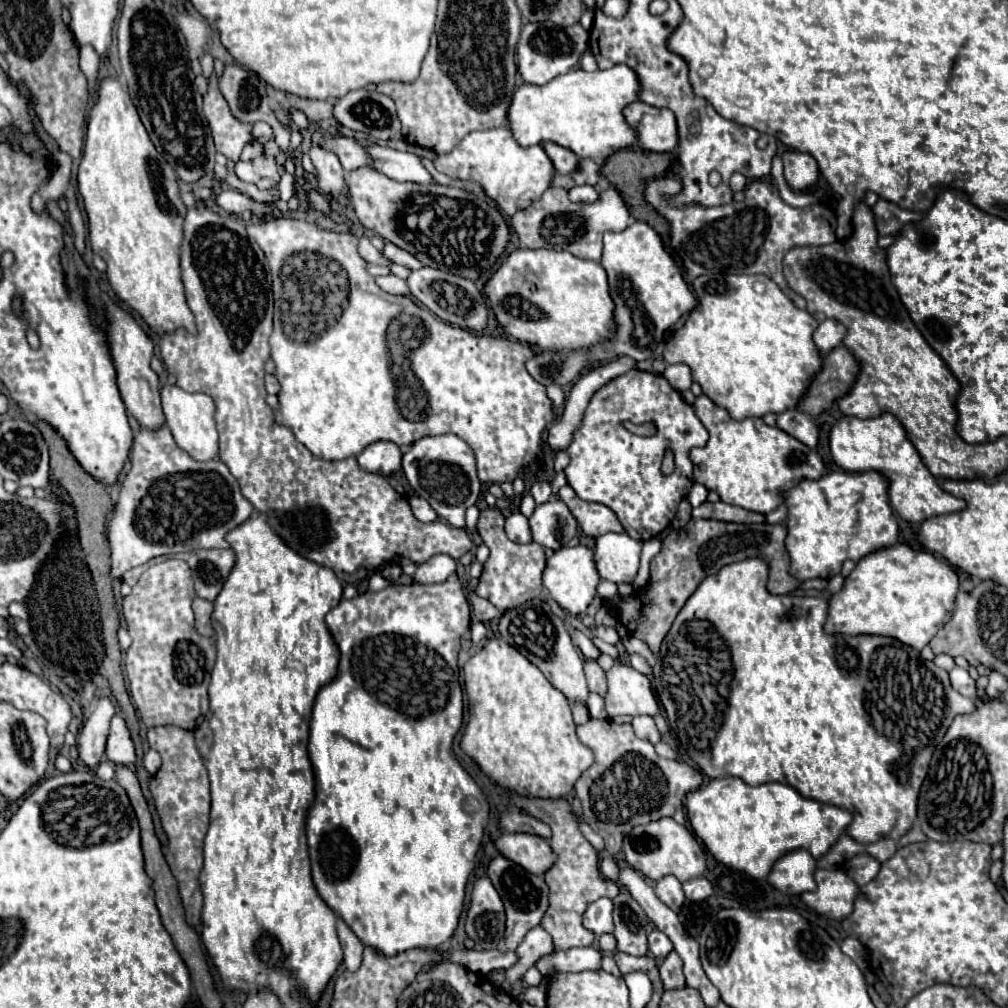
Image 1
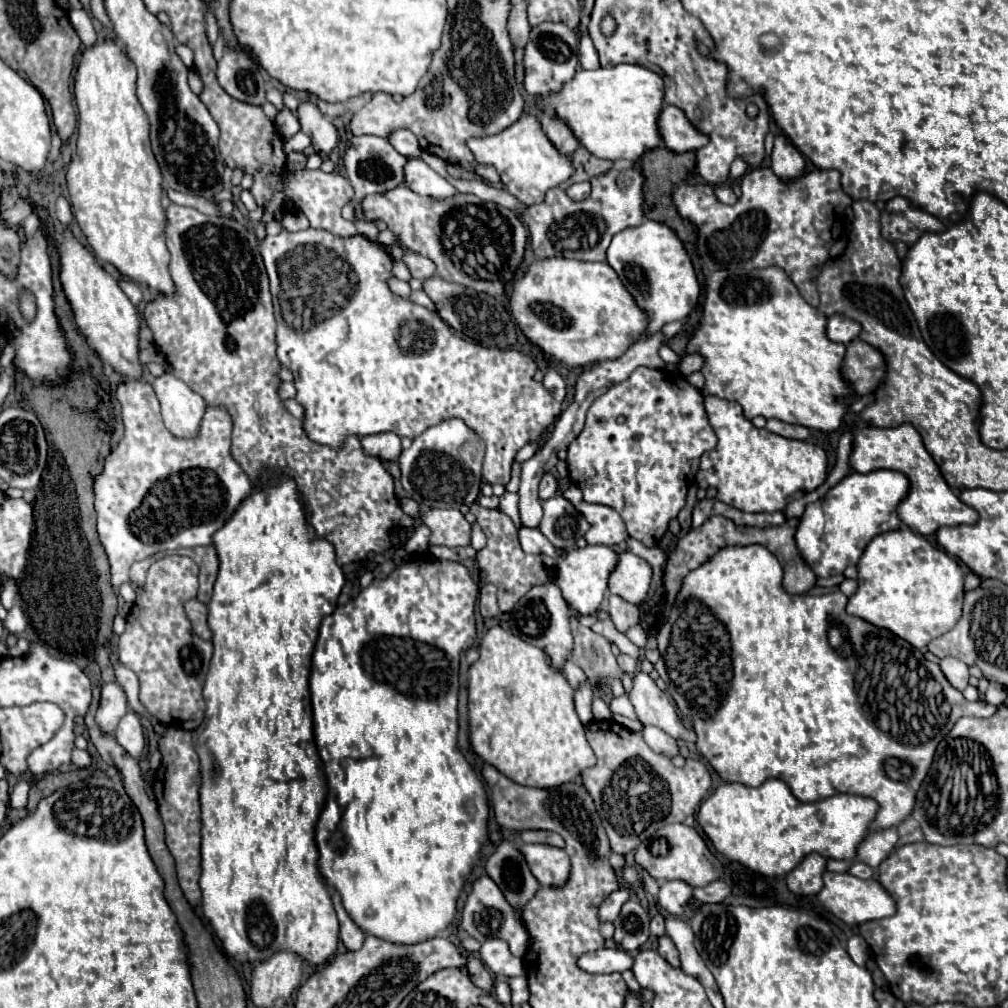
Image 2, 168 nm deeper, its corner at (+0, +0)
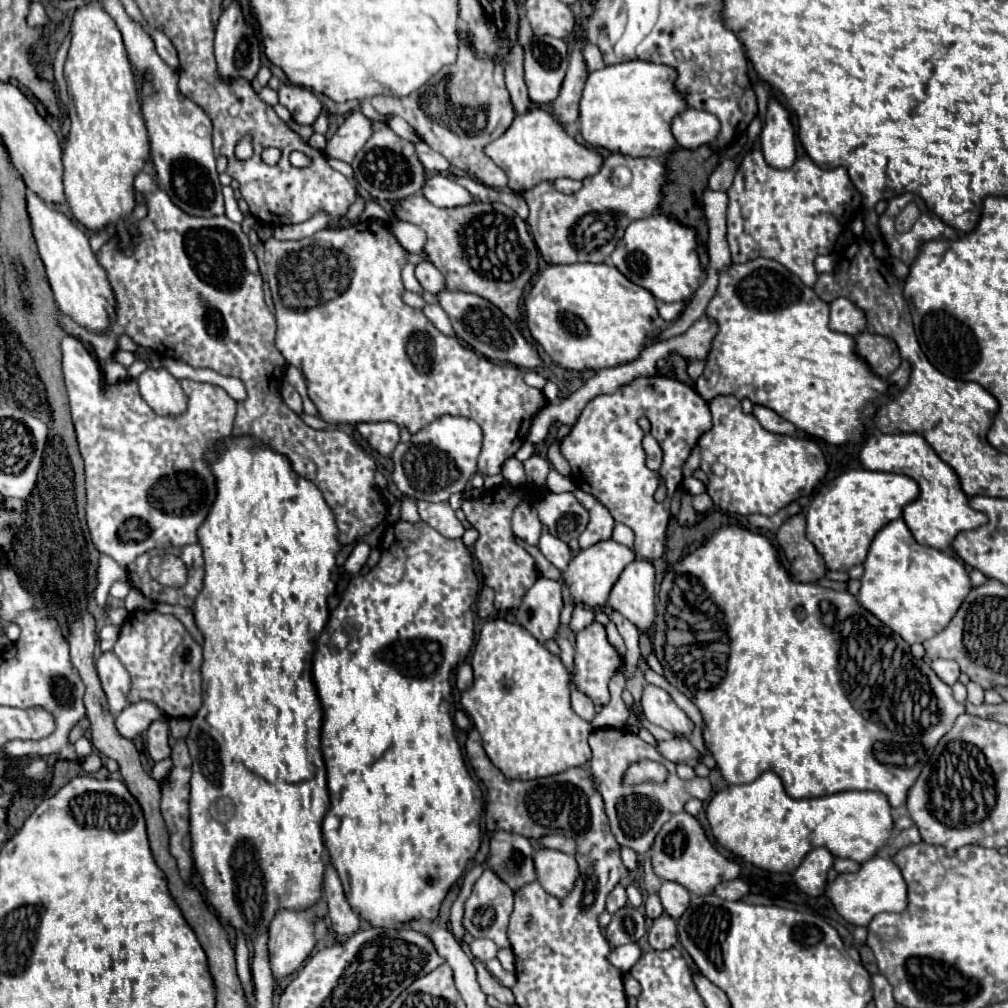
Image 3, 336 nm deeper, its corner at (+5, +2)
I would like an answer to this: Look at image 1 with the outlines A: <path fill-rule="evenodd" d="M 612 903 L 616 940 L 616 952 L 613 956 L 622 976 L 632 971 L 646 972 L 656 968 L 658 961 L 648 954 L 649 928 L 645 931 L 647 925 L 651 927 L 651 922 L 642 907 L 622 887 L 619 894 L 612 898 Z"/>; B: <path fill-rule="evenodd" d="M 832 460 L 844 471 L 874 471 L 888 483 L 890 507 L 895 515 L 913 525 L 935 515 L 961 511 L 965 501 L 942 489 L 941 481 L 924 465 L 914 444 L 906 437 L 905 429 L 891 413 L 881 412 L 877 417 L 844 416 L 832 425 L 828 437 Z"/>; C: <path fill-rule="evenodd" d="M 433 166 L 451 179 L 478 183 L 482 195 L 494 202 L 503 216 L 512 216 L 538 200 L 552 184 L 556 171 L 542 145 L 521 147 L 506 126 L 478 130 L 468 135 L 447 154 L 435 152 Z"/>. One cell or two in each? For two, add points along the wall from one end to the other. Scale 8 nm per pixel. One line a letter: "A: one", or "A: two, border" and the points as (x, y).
A: two, border (616, 950), (618, 949), (633, 955), (648, 955)
B: one
C: one

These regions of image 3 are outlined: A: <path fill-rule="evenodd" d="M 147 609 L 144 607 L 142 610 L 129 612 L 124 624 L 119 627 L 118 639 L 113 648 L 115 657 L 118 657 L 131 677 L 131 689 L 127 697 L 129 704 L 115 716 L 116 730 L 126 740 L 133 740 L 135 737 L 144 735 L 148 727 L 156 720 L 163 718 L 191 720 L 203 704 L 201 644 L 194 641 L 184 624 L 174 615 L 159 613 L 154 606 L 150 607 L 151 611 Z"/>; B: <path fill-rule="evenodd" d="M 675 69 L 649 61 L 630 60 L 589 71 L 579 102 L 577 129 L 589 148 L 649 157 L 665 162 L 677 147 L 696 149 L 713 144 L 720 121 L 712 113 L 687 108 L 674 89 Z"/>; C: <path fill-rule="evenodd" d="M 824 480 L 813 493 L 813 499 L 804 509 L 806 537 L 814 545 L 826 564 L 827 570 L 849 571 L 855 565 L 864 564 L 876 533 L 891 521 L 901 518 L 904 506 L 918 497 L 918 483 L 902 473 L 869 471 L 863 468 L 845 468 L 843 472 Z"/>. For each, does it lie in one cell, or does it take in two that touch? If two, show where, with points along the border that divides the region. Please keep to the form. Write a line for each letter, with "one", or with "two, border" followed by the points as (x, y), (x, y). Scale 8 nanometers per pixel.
A: two, border (129, 704), (138, 700), (149, 700), (165, 717)
B: two, border (686, 108), (681, 110), (671, 120), (669, 125), (671, 135), (678, 146)
C: one

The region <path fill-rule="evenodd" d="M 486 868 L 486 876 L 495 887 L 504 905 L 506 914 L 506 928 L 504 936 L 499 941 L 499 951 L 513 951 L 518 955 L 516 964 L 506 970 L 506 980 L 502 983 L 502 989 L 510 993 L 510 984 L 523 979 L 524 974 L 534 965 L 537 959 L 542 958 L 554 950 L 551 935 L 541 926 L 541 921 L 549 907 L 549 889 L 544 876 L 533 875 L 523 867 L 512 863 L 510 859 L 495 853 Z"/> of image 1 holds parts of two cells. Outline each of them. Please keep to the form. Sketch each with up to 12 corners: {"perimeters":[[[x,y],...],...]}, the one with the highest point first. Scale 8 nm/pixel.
{"perimeters":[[[495,853],[486,876],[501,896],[498,950],[515,952],[550,904],[544,876]],[[544,927],[524,935],[516,955],[519,960],[506,970],[502,989],[554,950],[551,935]]]}

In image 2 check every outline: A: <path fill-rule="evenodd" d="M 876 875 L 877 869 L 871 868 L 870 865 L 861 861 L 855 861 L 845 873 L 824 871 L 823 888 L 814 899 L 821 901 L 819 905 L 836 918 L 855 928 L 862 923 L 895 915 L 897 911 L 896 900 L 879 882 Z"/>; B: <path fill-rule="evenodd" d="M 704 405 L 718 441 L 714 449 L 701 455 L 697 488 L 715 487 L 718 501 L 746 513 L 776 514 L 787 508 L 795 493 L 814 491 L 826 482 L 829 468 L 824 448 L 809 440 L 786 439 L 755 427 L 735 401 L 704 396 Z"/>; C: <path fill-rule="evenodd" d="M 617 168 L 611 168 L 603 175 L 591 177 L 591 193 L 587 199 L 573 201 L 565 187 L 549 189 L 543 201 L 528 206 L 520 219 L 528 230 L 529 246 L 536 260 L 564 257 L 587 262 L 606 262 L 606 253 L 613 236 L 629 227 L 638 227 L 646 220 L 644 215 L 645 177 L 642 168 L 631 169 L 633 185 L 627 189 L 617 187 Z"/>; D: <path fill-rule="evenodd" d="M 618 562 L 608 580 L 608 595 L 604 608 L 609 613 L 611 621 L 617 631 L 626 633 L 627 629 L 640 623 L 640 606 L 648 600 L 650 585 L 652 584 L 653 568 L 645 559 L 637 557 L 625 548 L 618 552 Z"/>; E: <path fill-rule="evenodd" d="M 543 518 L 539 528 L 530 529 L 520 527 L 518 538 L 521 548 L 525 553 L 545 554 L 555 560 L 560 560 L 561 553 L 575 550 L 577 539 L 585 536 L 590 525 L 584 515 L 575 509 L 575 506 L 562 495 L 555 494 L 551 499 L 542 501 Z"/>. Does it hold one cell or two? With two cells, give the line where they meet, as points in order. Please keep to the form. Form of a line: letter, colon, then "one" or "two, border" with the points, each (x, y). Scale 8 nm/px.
A: two, border (848, 873), (864, 879), (875, 877)
B: one
C: one
D: two, border (608, 594), (617, 594), (639, 608)
E: two, border (538, 528), (550, 541), (561, 552)

